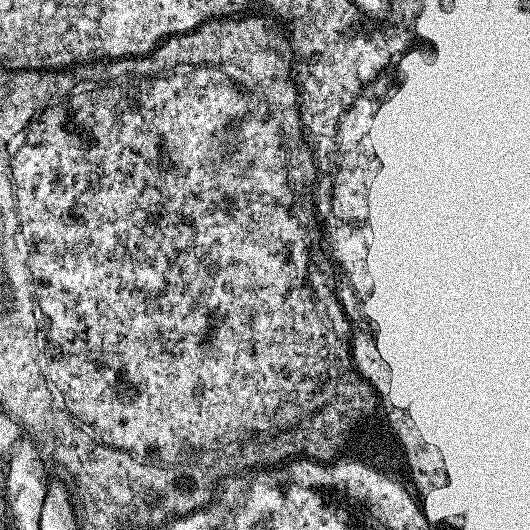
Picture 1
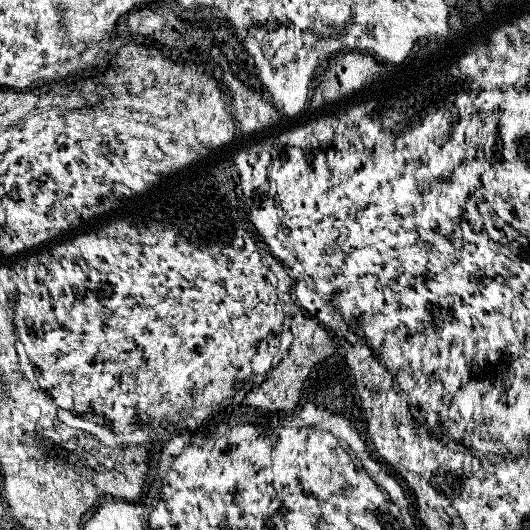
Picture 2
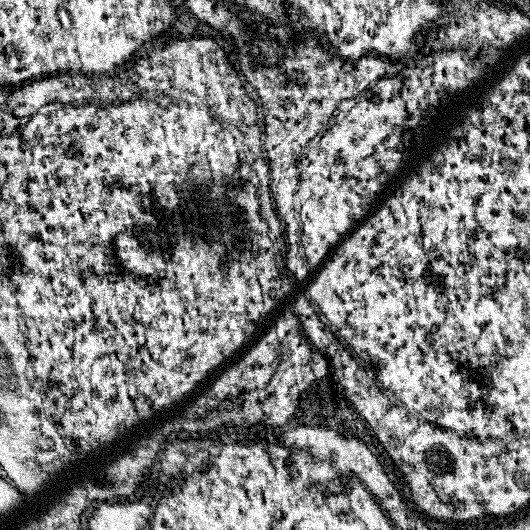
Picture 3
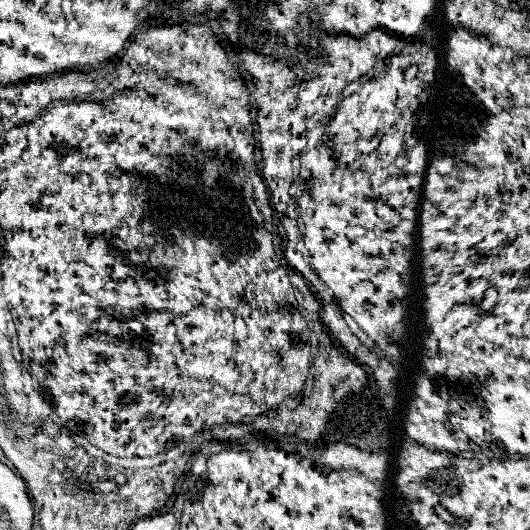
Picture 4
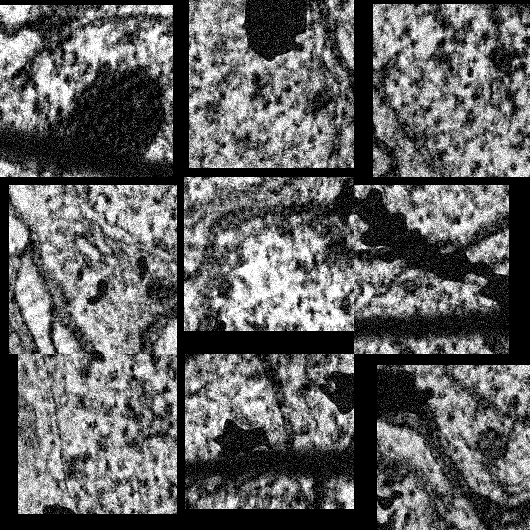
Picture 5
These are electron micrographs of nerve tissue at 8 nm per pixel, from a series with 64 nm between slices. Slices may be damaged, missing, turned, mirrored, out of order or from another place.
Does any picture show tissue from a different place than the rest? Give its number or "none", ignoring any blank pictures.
none

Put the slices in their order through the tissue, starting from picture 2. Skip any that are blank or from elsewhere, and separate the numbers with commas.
2, 4, 3, 5, 1

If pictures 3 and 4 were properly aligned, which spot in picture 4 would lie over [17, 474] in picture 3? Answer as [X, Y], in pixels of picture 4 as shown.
[14, 453]

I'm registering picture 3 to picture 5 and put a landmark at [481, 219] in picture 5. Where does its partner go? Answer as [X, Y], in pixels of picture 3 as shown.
[126, 51]

